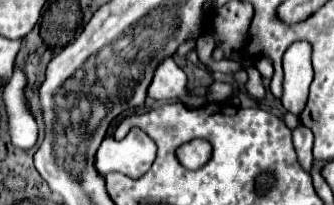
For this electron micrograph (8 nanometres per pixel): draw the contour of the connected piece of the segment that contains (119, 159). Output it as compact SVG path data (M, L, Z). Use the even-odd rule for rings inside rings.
M131 129L121 141L105 137L95 155L97 173L105 177L109 171L119 171L123 175L141 177L151 169L155 149L155 143L141 129Z

